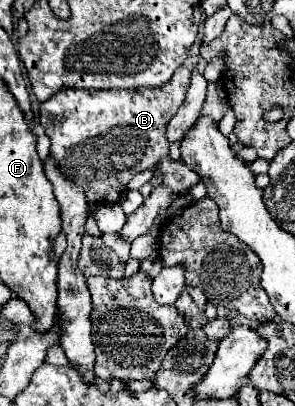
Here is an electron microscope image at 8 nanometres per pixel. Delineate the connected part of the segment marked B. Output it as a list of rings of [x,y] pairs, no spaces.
[[[181,66],[175,70],[165,86],[139,88],[139,90],[63,90],[53,98],[45,100],[39,108],[39,122],[51,140],[51,156],[57,158],[61,172],[85,190],[85,196],[93,204],[115,204],[121,198],[125,184],[139,172],[157,165],[155,178],[171,186],[175,194],[185,194],[199,182],[183,160],[172,160],[169,156],[169,142],[165,138],[165,128],[177,108],[183,104],[189,88],[191,72]]]

